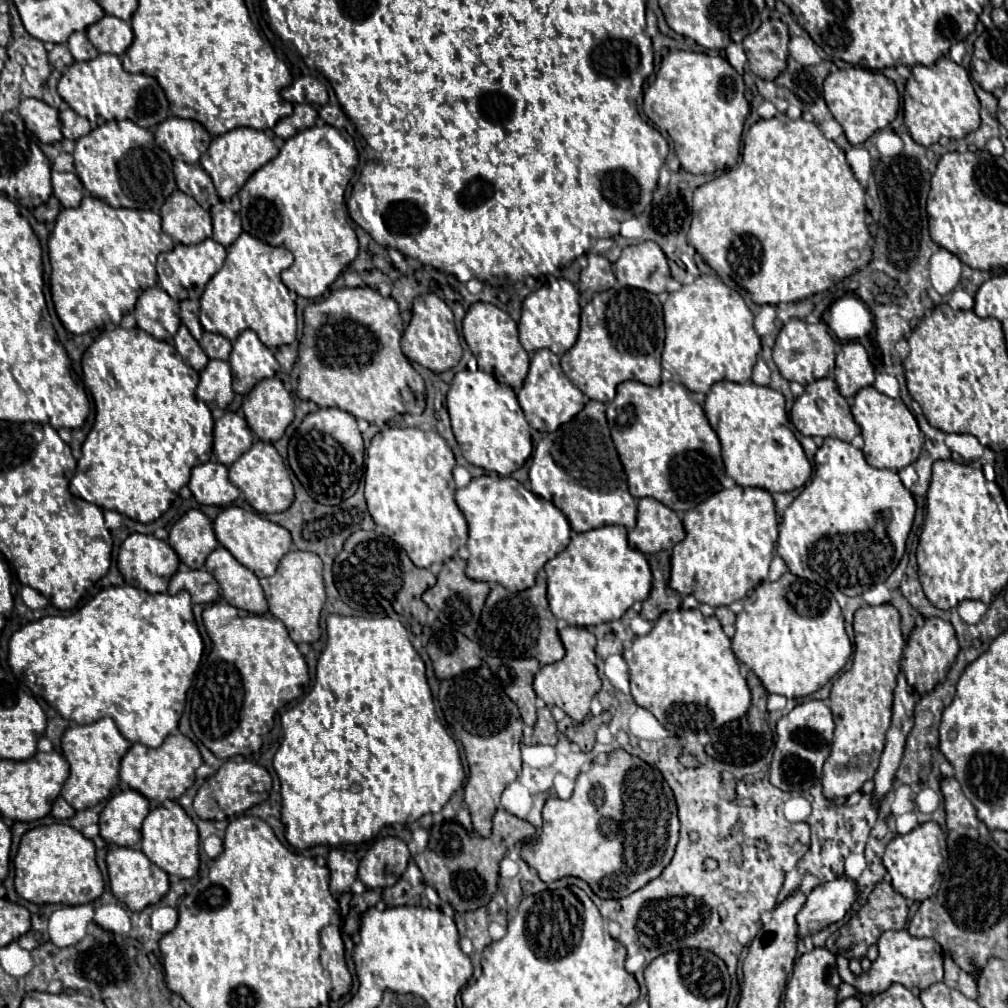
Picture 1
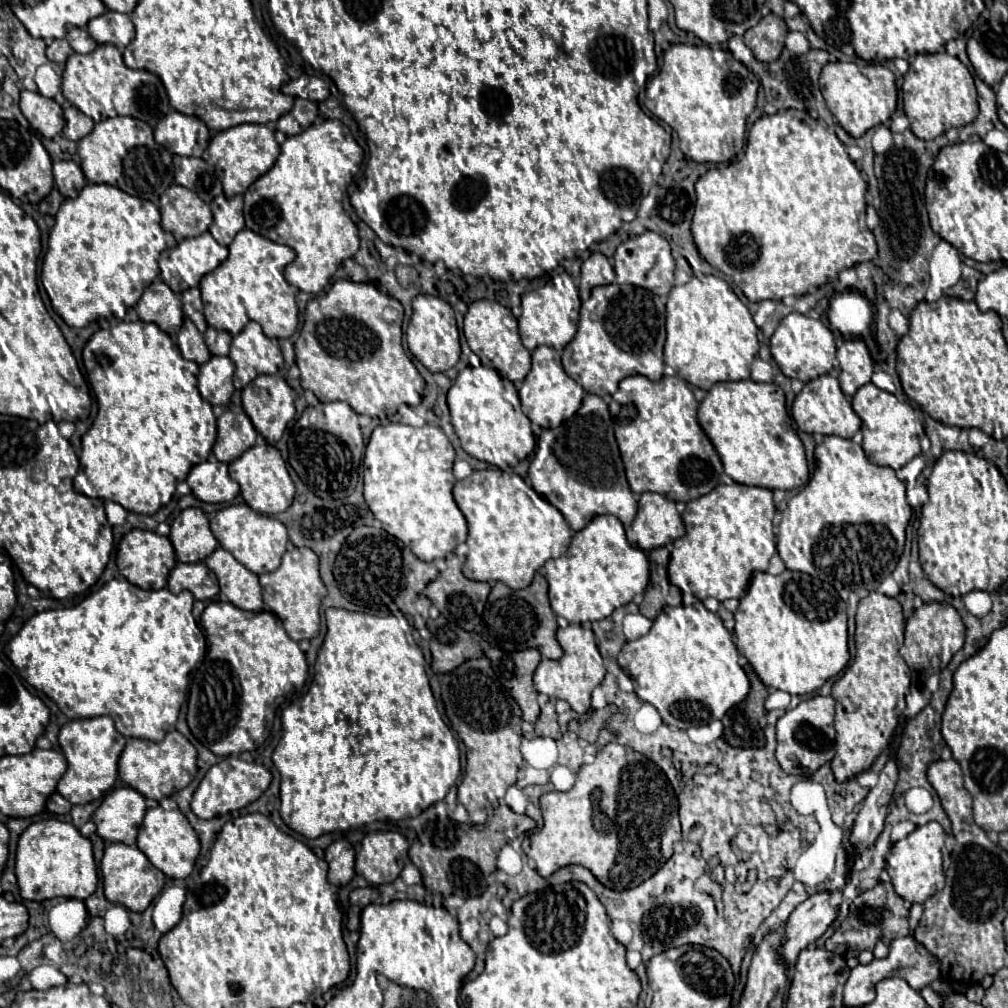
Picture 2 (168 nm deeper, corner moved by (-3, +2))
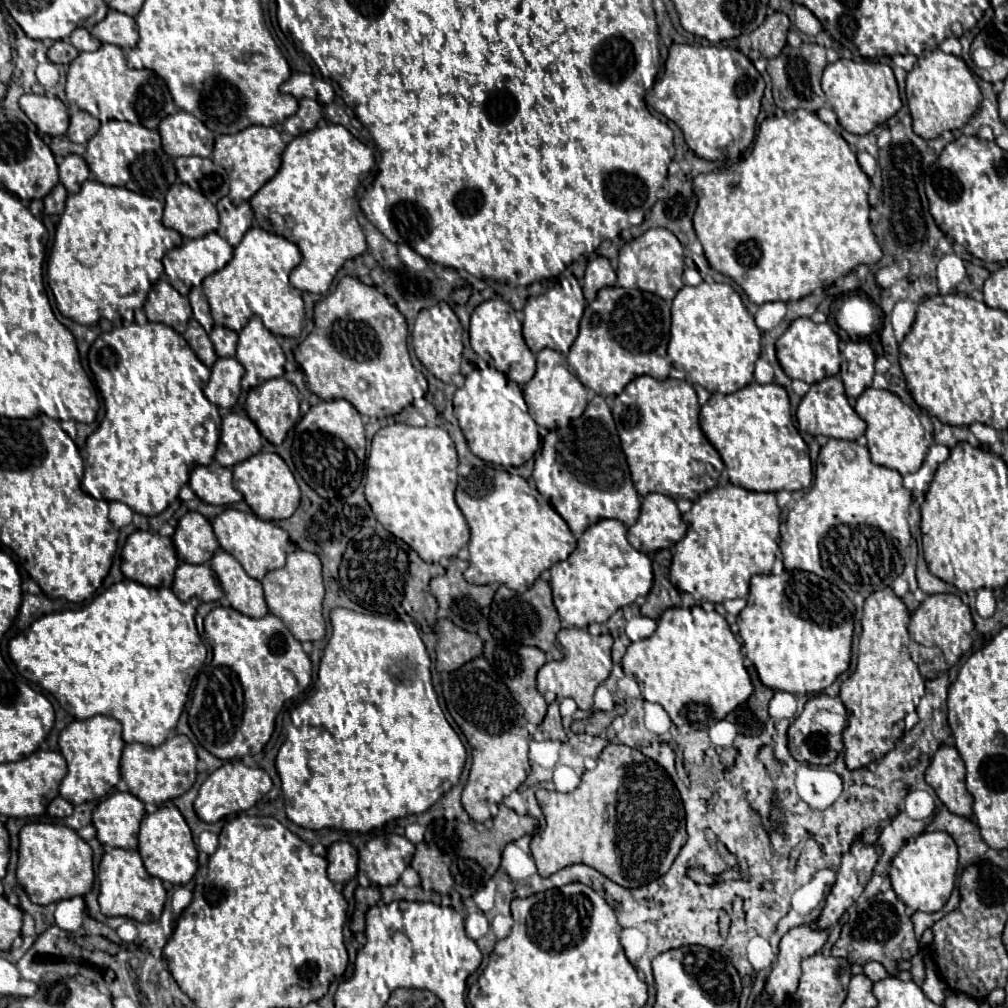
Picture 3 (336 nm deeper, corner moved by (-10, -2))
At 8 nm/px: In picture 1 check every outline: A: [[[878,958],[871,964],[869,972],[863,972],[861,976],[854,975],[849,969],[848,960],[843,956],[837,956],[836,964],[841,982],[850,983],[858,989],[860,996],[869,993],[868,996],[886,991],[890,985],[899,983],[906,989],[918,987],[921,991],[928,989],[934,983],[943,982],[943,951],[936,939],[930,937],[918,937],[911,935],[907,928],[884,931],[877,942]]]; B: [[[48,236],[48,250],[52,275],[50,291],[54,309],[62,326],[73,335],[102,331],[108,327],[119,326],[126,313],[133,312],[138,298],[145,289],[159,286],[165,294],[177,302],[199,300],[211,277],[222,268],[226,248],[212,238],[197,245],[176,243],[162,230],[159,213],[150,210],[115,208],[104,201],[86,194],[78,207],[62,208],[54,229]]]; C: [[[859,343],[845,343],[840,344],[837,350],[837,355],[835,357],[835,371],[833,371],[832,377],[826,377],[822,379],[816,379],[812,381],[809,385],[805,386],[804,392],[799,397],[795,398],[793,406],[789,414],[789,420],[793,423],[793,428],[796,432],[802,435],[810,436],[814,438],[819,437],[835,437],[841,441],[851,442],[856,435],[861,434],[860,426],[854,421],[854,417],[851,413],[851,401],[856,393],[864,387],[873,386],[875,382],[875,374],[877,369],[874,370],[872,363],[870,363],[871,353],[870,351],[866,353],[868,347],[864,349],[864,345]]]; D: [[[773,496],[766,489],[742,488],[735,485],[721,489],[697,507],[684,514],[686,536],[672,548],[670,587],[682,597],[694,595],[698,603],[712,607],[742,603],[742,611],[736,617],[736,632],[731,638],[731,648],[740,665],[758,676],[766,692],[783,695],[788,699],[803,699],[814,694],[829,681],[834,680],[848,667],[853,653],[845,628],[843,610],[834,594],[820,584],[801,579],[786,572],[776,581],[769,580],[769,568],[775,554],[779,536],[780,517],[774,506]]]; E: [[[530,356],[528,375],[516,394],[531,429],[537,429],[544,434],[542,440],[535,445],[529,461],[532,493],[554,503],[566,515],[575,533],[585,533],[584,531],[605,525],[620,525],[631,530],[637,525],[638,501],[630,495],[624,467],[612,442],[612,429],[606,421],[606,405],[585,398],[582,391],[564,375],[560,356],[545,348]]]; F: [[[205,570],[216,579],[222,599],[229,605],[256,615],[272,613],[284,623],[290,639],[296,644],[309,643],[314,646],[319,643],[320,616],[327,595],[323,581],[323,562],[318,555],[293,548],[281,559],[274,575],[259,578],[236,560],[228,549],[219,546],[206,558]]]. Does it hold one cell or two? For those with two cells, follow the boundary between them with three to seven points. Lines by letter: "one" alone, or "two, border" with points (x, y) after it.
A: one
B: two, border (176, 243), (170, 250), (163, 251), (156, 258), (154, 268), (158, 284)
C: two, border (833, 376), (839, 392), (850, 399)
D: two, border (768, 580), (766, 579), (755, 587), (742, 602)
E: two, border (586, 399), (584, 405), (573, 417), (555, 430), (544, 434)
F: two, border (259, 578), (259, 584), (263, 590), (269, 611)

